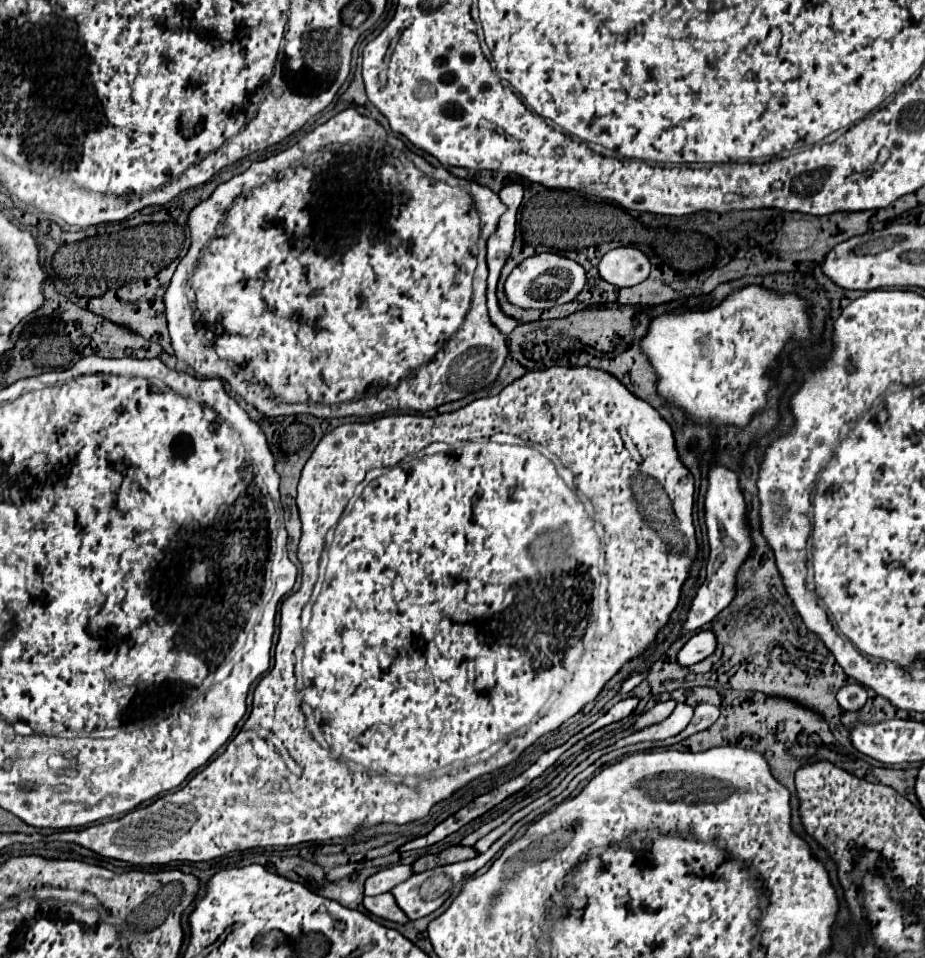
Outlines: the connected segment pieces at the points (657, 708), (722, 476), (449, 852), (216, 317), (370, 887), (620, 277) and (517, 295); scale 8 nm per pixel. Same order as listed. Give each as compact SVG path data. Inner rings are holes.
M676 701L656 703L650 711L642 713L642 715L636 719L636 723L630 727L630 731L640 731L642 727L648 727L648 725L652 725L652 723L660 723L662 719L666 719L666 717L674 711L674 707L676 707Z
M710 465L708 471L708 491L704 499L704 519L708 529L710 555L706 563L706 581L696 589L696 595L690 603L686 619L682 623L682 633L692 633L702 625L710 623L734 597L734 577L744 559L752 551L750 527L746 523L746 505L738 487L738 477L724 465Z
M456 845L456 847L448 847L444 849L442 853L438 853L438 865L444 865L444 863L458 863L458 861L466 861L470 857L478 855L472 847L462 847L462 845Z
M346 109L338 115L334 115L324 125L318 125L316 129L312 129L306 137L302 137L298 143L286 151L272 155L264 161L252 163L244 173L232 177L226 183L220 183L216 187L216 191L206 201L202 201L200 205L196 205L190 211L188 227L190 227L190 235L192 235L192 245L190 245L186 257L180 261L180 265L174 273L174 279L164 295L168 329L170 329L170 337L172 337L172 347L176 351L176 359L184 361L187 367L194 369L202 377L224 379L232 387L233 394L239 395L247 403L252 403L266 417L299 414L309 414L326 419L348 416L372 417L372 415L388 413L388 411L392 411L392 407L396 411L404 411L404 409L430 411L430 409L440 407L442 403L462 399L468 393L474 393L474 391L490 385L492 381L496 381L498 371L502 369L504 359L508 357L506 337L500 335L500 331L496 331L494 335L480 335L482 333L480 319L488 319L488 311L486 311L486 277L488 277L486 239L488 239L488 235L492 235L496 231L496 223L498 223L500 215L506 211L506 207L498 199L496 193L492 193L488 187L482 187L478 183L470 183L470 195L472 195L472 199L470 199L470 195L464 187L450 187L442 181L436 181L436 179L424 175L424 171L420 171L418 165L414 163L416 155L412 151L408 151L406 145L398 137L394 137L394 135L388 135L386 139L384 137L386 137L386 131L374 119L360 115L356 109ZM476 241L478 241L478 255L474 257L472 247L476 245ZM284 403L299 404L284 405Z
M392 865L386 867L374 875L370 875L364 883L364 895L380 895L380 893L388 893L392 887L396 887L398 883L406 881L412 875L410 865Z
M623 246L607 252L598 263L598 275L614 287L634 287L650 273L650 261L635 246Z
M540 253L540 255L524 259L508 275L508 279L504 283L504 293L506 293L506 299L516 307L544 311L544 309L552 309L556 305L570 303L582 291L584 285L586 285L584 269L578 263L566 259L558 253Z

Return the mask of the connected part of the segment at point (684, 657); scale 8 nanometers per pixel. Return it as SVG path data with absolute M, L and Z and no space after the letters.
M700 631L678 651L676 661L682 667L690 667L712 655L714 649L716 649L716 637L712 635L712 631Z

